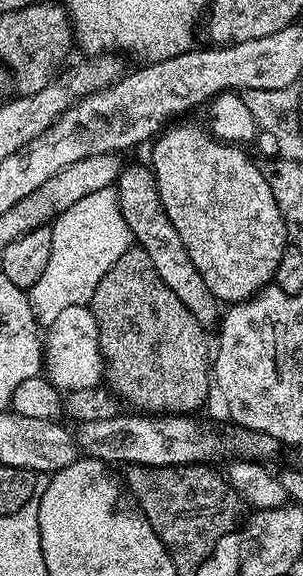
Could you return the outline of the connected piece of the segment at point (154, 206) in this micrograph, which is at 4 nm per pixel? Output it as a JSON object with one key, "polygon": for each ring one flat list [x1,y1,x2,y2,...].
{"polygon":[[126,163,122,167,121,173,117,175,115,185,119,210,129,227,130,237,135,241,136,247,151,258,155,271,163,282,171,289,175,298,195,314,195,318,201,325,216,325,219,320,219,301,211,294,207,282,203,282,203,274,195,270,195,262,191,262,191,254,183,246,179,233,175,231,175,226,171,226,171,218,167,218,167,210,163,210,163,198,159,198,157,189,157,179,152,167,145,164]]}

